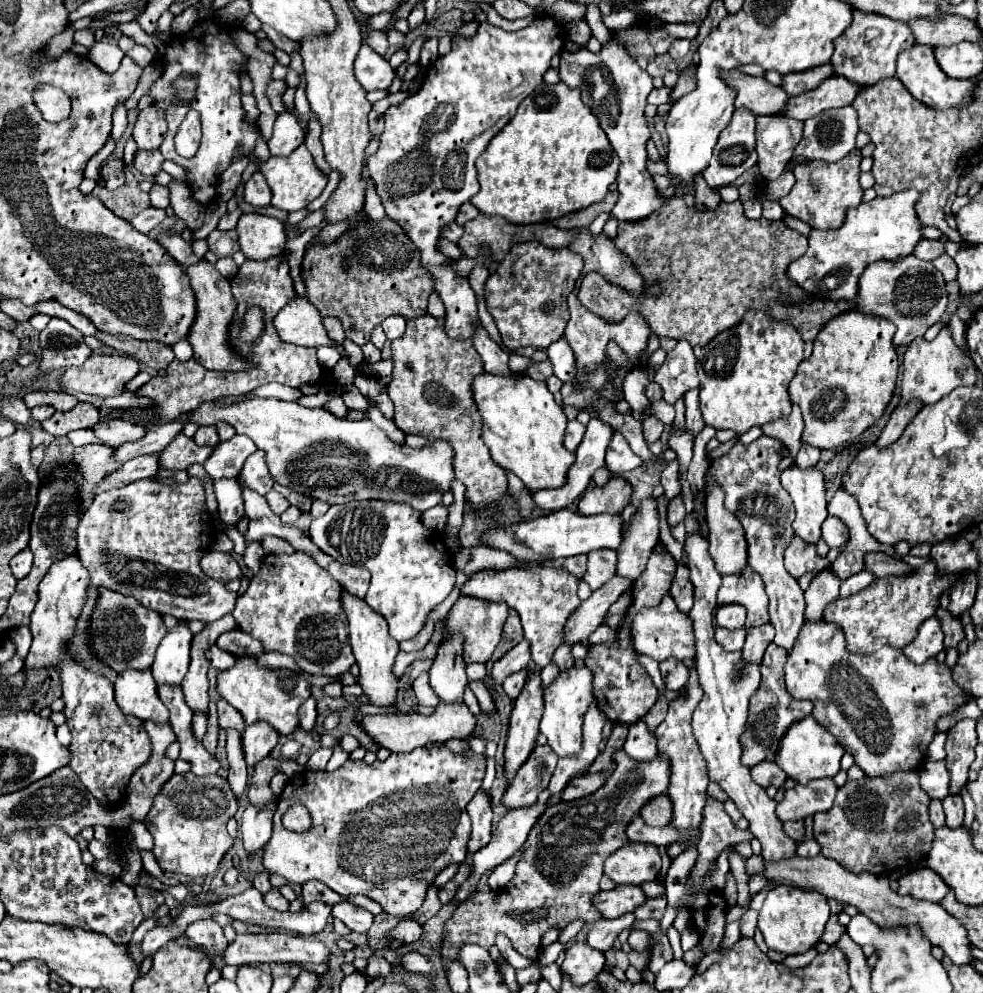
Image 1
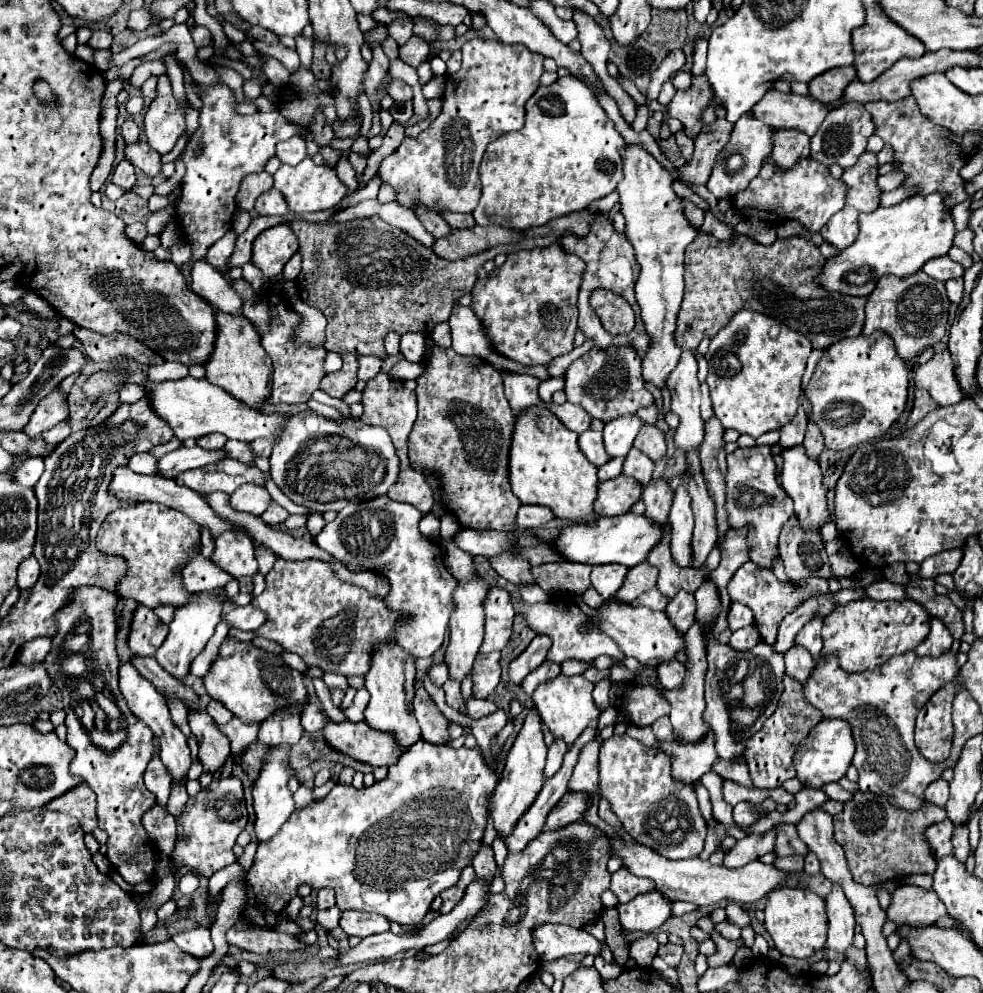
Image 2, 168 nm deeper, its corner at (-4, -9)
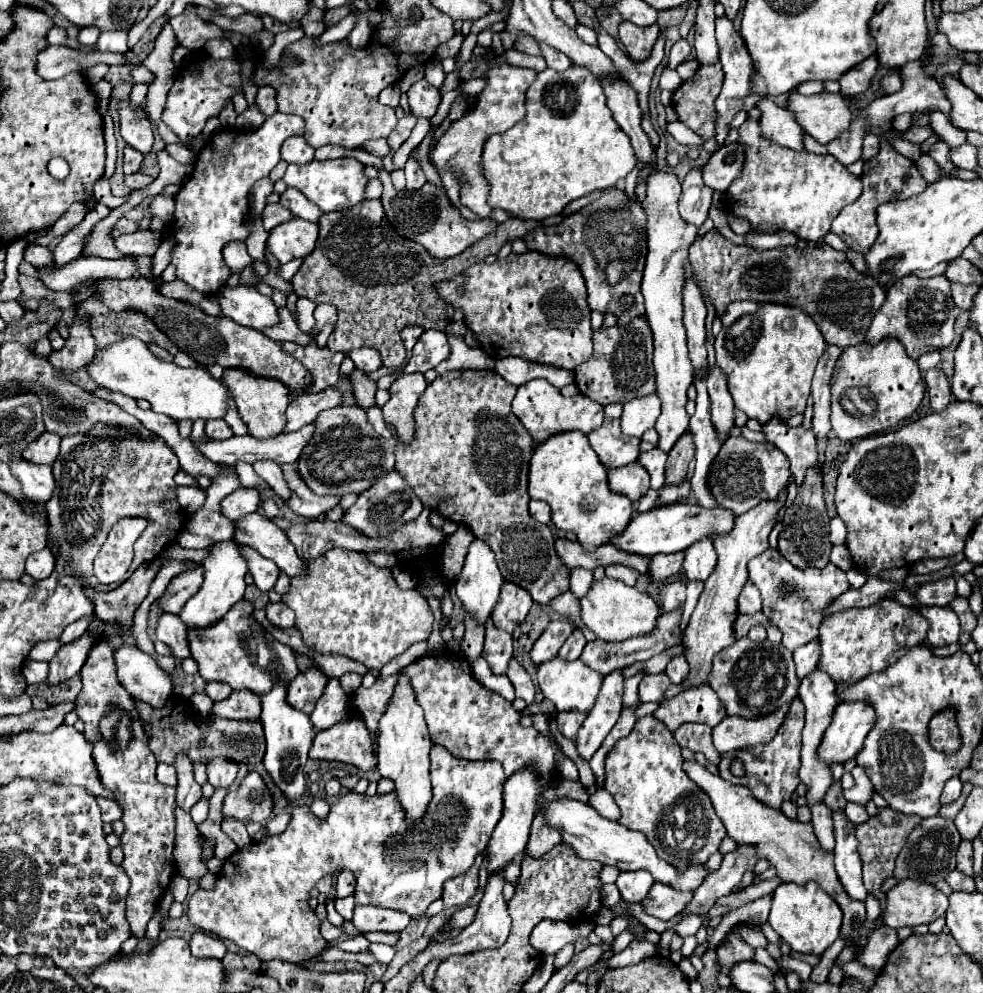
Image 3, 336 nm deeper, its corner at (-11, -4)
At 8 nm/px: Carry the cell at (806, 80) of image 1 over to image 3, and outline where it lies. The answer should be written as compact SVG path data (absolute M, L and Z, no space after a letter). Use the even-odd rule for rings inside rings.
M867 57L863 63L859 63L855 69L851 69L851 73L847 73L847 77L839 79L841 93L849 95L849 97L865 93L877 73L877 67L879 67L879 59Z

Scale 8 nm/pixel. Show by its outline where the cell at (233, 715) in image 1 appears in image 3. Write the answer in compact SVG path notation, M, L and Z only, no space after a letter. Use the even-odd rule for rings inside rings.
M207 681L205 693L207 693L213 701L223 701L223 699L229 697L231 687L229 687L227 683L221 683L221 681Z

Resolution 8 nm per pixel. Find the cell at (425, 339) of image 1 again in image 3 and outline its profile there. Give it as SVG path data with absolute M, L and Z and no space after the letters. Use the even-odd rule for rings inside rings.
M449 371L427 385L413 411L415 437L411 443L397 443L395 469L409 481L421 503L445 519L471 527L473 535L485 539L495 553L497 565L505 577L531 593L539 605L549 605L557 595L569 591L569 567L555 551L555 537L549 525L537 523L527 509L527 473L533 455L533 441L527 429L511 413L511 401L517 387L507 383L495 371Z

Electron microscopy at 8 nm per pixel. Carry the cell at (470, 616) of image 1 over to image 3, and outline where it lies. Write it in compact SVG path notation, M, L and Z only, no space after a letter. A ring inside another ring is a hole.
M505 581L505 585L501 587L501 593L499 593L495 611L491 615L499 629L513 633L513 629L519 623L523 623L523 619L527 617L531 605L533 605L531 595L525 589L519 589L517 585L511 585Z

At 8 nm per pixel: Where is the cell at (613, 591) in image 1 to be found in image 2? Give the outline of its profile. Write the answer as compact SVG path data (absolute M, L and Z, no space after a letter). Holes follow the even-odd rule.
M642 562L628 570L622 588L612 598L620 600L622 604L630 604L634 598L638 598L642 592L654 586L656 586L656 568L648 566L648 562Z

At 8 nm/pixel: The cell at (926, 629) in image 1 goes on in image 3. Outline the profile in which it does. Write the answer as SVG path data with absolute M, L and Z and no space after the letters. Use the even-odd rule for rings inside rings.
M921 607L919 613L929 621L929 633L927 633L927 641L933 647L943 647L943 645L951 645L957 641L959 637L959 619L957 615L947 607L947 609L939 609L939 607Z

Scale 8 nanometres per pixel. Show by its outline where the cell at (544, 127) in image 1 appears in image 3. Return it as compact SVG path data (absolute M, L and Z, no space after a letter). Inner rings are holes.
M569 67L565 71L545 69L537 73L535 81L525 93L525 117L507 133L487 137L483 145L481 165L483 177L489 183L489 205L509 211L521 219L541 221L549 215L559 215L571 201L589 195L595 189L619 185L627 173L637 165L629 137L615 123L603 87L587 69Z

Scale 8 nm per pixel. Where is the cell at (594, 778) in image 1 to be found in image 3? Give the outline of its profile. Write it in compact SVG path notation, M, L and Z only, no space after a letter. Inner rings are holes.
M537 813L535 819L533 819L533 825L531 825L531 837L529 837L529 843L527 843L525 851L531 859L539 859L547 851L551 851L555 845L559 845L561 843L559 839L561 839L559 833L543 827L543 815Z

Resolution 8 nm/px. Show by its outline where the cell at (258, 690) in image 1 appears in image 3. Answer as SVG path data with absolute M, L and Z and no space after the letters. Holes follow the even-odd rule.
M241 599L239 603L229 609L223 619L209 627L201 629L187 629L189 635L189 647L191 657L199 665L199 675L205 681L225 681L233 689L251 689L257 695L267 693L275 681L287 681L291 683L295 679L295 673L299 673L295 655L291 647L271 641L271 635L261 635L263 629L259 623L251 619L253 605L247 599ZM245 631L251 631L251 637L243 637Z

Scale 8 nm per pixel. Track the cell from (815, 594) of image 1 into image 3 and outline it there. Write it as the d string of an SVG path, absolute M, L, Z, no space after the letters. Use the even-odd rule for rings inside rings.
M817 639L811 641L811 645L801 645L799 649L795 649L793 659L795 659L799 681L805 679L807 675L811 675L817 667L817 661L819 661L819 643L817 643Z

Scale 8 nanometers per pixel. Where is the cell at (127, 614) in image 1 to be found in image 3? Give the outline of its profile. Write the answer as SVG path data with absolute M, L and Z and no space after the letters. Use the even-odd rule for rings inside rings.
M171 613L161 615L161 619L157 623L157 639L163 641L173 651L173 657L177 657L181 661L191 655L185 625L177 615L171 615Z

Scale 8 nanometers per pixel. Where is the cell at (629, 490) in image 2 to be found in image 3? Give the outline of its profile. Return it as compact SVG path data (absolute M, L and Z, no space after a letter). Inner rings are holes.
M631 463L609 471L609 487L613 493L629 497L633 503L639 501L649 489L649 473L639 463Z

